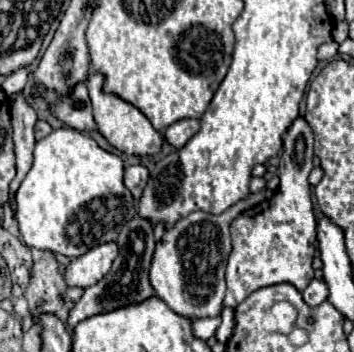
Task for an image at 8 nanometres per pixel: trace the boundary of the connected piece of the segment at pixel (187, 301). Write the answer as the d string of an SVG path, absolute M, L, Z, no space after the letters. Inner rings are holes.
M269 188L259 194L249 194L247 198L241 198L235 206L231 206L227 212L219 216L193 212L191 216L179 220L175 228L167 230L163 240L155 246L155 254L151 262L151 286L155 288L155 294L173 312L189 320L217 316L223 308L225 268L227 268L227 258L231 254L229 224L237 214L253 208L255 204L271 196L273 196L273 190Z

